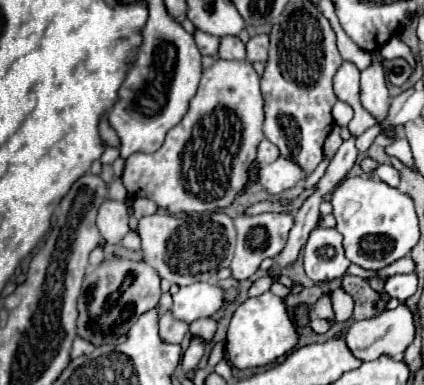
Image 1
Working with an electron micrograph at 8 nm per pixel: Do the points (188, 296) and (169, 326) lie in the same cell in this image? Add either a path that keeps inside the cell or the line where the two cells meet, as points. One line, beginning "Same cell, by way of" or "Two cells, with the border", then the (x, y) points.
Two cells, with the border (171, 310), (173, 312), (173, 315), (178, 320), (183, 320), (185, 323), (188, 323), (189, 325)

